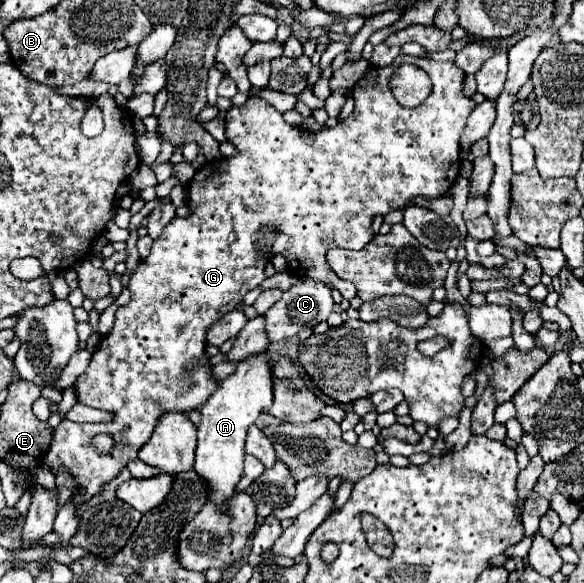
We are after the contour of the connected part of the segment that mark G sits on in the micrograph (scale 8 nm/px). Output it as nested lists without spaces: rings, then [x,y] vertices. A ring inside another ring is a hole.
[[[398,54],[396,60],[384,68],[372,68],[354,88],[352,88],[352,96],[354,96],[354,112],[344,118],[338,126],[334,128],[322,128],[320,132],[312,134],[312,132],[306,132],[302,128],[296,128],[296,126],[288,126],[282,118],[282,114],[270,106],[268,102],[264,102],[262,98],[258,96],[250,96],[246,104],[242,106],[232,106],[226,114],[226,134],[228,134],[228,140],[232,144],[236,144],[236,148],[240,150],[238,156],[234,158],[228,158],[228,160],[220,160],[220,162],[210,162],[210,164],[204,164],[196,174],[194,178],[190,180],[188,184],[188,206],[192,210],[192,216],[190,218],[176,218],[172,220],[164,232],[160,234],[160,238],[154,240],[152,244],[152,252],[146,260],[142,260],[138,264],[138,268],[134,270],[130,282],[128,282],[128,290],[130,290],[130,302],[126,306],[120,306],[116,310],[116,322],[114,322],[114,328],[110,334],[106,334],[102,340],[100,340],[100,346],[96,348],[96,352],[92,354],[92,360],[90,360],[90,366],[86,368],[86,372],[82,376],[78,376],[76,384],[74,384],[74,390],[76,390],[76,398],[80,404],[86,404],[86,406],[92,406],[92,408],[102,408],[102,410],[110,410],[116,414],[116,418],[110,422],[110,424],[74,424],[74,422],[68,422],[68,420],[62,420],[58,424],[58,428],[54,430],[54,440],[52,440],[52,448],[46,452],[44,456],[44,462],[46,466],[52,470],[52,474],[56,476],[58,472],[68,472],[74,480],[74,488],[72,488],[72,496],[70,496],[70,502],[80,508],[86,500],[94,498],[96,494],[102,492],[102,488],[114,480],[120,470],[138,456],[138,450],[150,440],[158,420],[166,414],[166,412],[192,412],[192,410],[200,410],[208,396],[212,396],[212,392],[218,388],[218,380],[214,378],[212,374],[212,364],[210,364],[210,358],[206,354],[206,332],[210,330],[210,326],[220,320],[224,314],[232,312],[234,308],[238,308],[242,304],[242,298],[248,290],[256,288],[262,284],[262,280],[266,278],[264,274],[264,268],[266,264],[270,262],[270,258],[274,254],[282,254],[287,259],[287,266],[291,269],[292,273],[301,275],[301,277],[310,276],[310,278],[316,278],[316,280],[324,280],[324,284],[330,284],[330,288],[338,288],[342,292],[342,296],[346,300],[352,300],[356,296],[356,286],[352,282],[346,282],[342,278],[338,278],[332,268],[328,266],[326,262],[326,254],[328,250],[332,248],[350,248],[350,250],[362,250],[372,238],[374,238],[374,232],[372,232],[372,218],[378,216],[378,214],[388,214],[390,210],[396,210],[396,208],[404,208],[406,202],[414,196],[426,196],[426,198],[438,198],[440,194],[448,192],[450,186],[454,184],[454,180],[458,178],[458,170],[460,170],[460,156],[458,156],[458,140],[466,128],[466,120],[468,116],[472,114],[472,110],[476,108],[476,102],[472,98],[466,98],[462,94],[462,82],[464,82],[464,72],[454,64],[454,62],[436,62],[436,60],[428,60],[428,58],[412,58],[412,56],[406,56],[406,54]],[[402,62],[410,62],[418,68],[422,68],[432,84],[434,84],[434,90],[432,94],[416,108],[406,108],[402,104],[398,104],[398,100],[392,96],[392,88],[390,88],[390,78],[392,74],[398,70],[398,66]],[[100,432],[106,432],[106,434],[112,434],[114,436],[114,442],[116,442],[116,450],[112,450],[112,454],[108,456],[98,456],[92,448],[90,448],[90,440],[94,434],[100,434]]]

